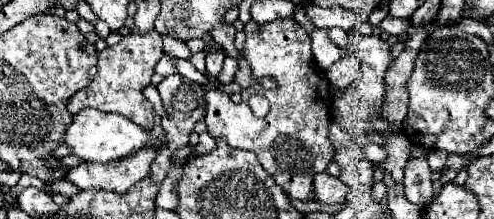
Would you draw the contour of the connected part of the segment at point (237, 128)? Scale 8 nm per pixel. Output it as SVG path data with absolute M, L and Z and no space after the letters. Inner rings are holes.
M277 19L275 23L261 25L259 33L247 33L245 57L257 79L271 77L277 87L265 89L259 81L241 91L243 101L233 103L227 93L207 89L205 123L213 139L225 139L235 149L253 151L259 155L263 169L283 187L283 191L299 201L313 201L313 175L323 173L333 161L333 145L329 141L329 123L333 91L313 59L311 37L295 19ZM263 95L271 103L265 119L249 113L249 97Z

